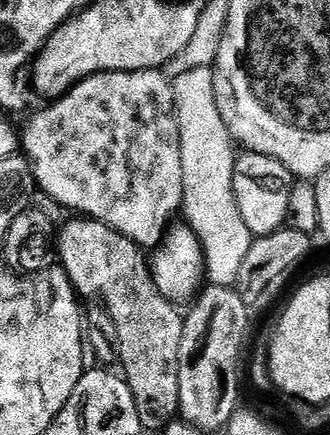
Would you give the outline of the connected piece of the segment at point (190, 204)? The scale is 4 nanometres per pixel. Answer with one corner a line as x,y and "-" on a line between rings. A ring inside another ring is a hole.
211,67
188,68
172,80
182,150
182,216
188,219
185,220
187,225
194,229
204,250
207,279
217,288
232,288
246,254
250,254
254,237
234,198
234,166
238,148
226,122
222,122
222,114
218,114
212,74

